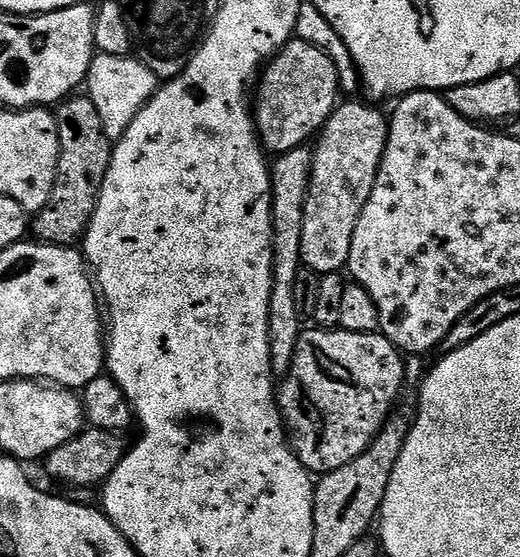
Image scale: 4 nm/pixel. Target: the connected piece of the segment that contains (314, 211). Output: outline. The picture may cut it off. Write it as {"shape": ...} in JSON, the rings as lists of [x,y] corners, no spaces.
{"shape":[[[356,99],[337,104],[336,110],[315,138],[312,149],[312,173],[308,176],[308,194],[302,215],[300,259],[303,268],[313,269],[321,275],[339,273],[347,266],[350,259],[350,243],[354,243],[354,227],[358,227],[362,207],[366,207],[366,199],[370,199],[370,191],[374,191],[374,179],[378,175],[378,167],[386,151],[389,118],[385,114],[383,117],[372,105],[363,105],[360,101],[352,100]]]}

